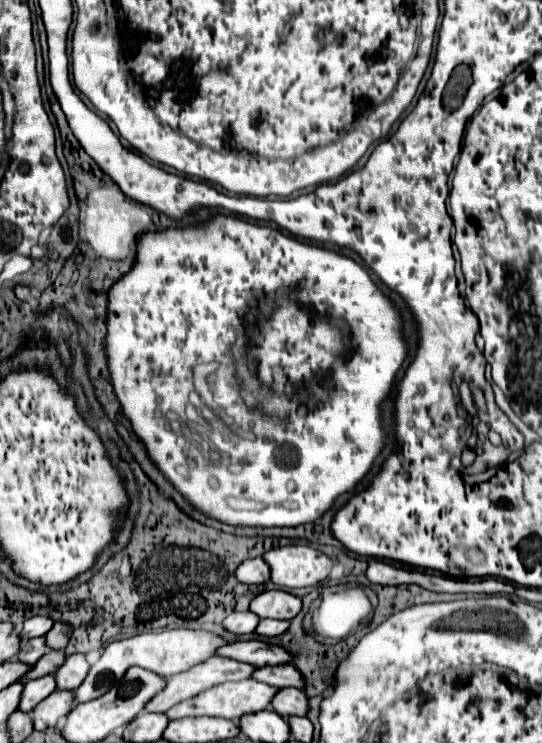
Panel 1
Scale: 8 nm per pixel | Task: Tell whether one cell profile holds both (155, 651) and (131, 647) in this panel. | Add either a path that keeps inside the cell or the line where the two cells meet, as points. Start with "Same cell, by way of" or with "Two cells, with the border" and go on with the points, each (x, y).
Same cell, by way of (143, 645)

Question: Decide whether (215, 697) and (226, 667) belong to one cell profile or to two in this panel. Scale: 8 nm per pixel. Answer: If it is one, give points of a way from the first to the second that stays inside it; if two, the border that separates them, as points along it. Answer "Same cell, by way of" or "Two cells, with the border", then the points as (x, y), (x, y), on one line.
Two cells, with the border (166, 713), (176, 704), (198, 696), (198, 694), (224, 682), (239, 682), (240, 680), (253, 679)

